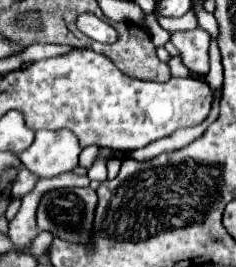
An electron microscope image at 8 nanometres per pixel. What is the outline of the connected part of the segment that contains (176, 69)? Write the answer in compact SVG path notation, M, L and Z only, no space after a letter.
M172 57L168 62L168 66L170 68L171 77L192 77L199 79L199 76L191 74L191 72L185 68L180 57Z

